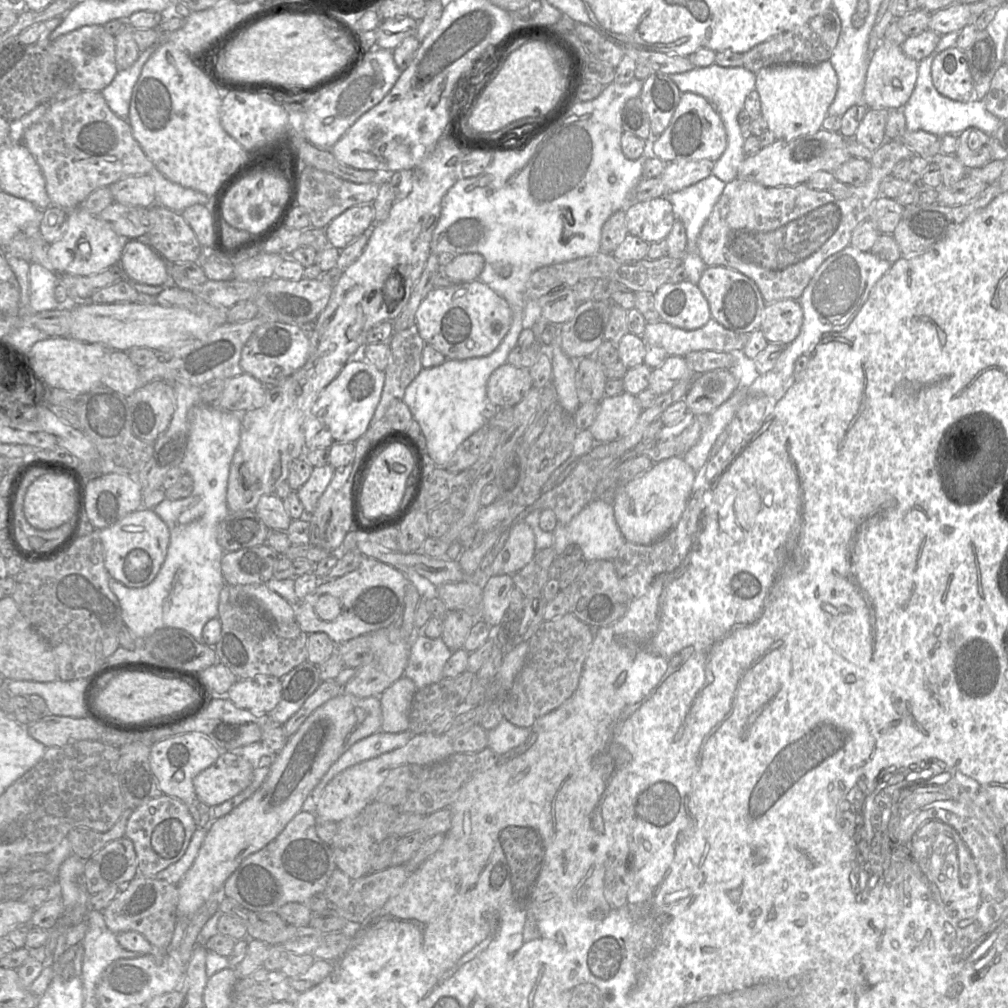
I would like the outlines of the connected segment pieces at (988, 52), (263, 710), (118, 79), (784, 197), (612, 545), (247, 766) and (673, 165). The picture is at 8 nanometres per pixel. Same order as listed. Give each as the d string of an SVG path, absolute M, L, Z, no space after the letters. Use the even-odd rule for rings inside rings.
M987 29L979 30L974 42L963 50L974 82L976 98L987 94L995 75L996 45Z
M267 675L238 679L227 692L237 708L247 710L257 717L267 717L281 699L281 680Z
M159 41L156 42L156 44L153 45L152 47L145 50L144 52L141 52L137 61L130 68L118 71L112 82L101 91L101 94L106 100L111 111L114 112L121 119L127 120L127 122L134 86L138 81L144 64L147 62L150 56L156 51L156 47L158 47L158 45Z
M886 140L883 144L881 144L881 146L878 149L873 151L873 156L869 160L871 167L867 181L861 186L855 186L856 188L854 188L854 195L846 199L838 199L834 195L825 190L812 189L805 183L798 184L795 186L766 187L756 182L736 178L730 181L728 184L726 184L719 200L713 208L711 215L704 224L700 232L699 238L697 240L697 253L707 266L724 266L738 271L750 278L751 280L753 280L758 286L766 304L789 298L793 300L798 300L802 296L805 288L808 286L811 279L814 277L815 273L822 265L822 263L833 254L836 254L837 252L849 246L853 230L859 224L868 220L869 207L871 206L873 201L875 201L877 198L880 198L879 196L881 182L886 177L891 176L893 168L899 162L914 155L919 156L918 154L914 153L914 151L911 150L908 146L906 146L903 142Z
M595 499L578 513L569 523L558 523L554 531L553 548L556 556L563 554L569 545L577 545L583 553L583 560L613 560L625 544L614 516L613 502L610 500Z
M221 751L214 764L198 774L193 785L197 799L211 808L245 790L253 778L253 767L244 757Z
M681 160L667 163L660 178L666 183L670 193L689 187L712 174L714 162L711 160Z

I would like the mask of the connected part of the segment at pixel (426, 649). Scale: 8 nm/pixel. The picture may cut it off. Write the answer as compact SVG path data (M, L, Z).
M417 635L410 644L404 676L411 679L417 689L437 683L444 678L443 669L451 654L441 637Z

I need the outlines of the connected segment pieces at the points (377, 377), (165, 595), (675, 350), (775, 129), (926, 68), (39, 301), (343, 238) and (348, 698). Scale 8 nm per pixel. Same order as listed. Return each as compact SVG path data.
M350 360L326 386L304 424L305 452L333 445L355 443L367 431L380 402L385 373L364 361Z
M196 406L189 411L186 452L178 467L192 477L193 490L183 499L164 499L153 509L170 532L166 558L155 579L145 587L130 588L113 577L109 579L109 586L120 604L123 623L138 639L144 639L158 629L172 627L183 629L196 640L203 641L204 625L218 617L220 593L226 582L221 571L224 551L217 542L217 526L229 511L226 499L228 476L233 455L240 442L241 413L244 412L225 411L211 406Z
M714 319L700 329L687 331L665 322L647 323L642 335L646 345L666 350L669 356L684 357L697 351L741 351L749 334L729 330Z
M829 59L816 65L773 65L756 74L755 90L761 100L761 116L777 140L811 135L822 129L837 89L838 77Z
M950 32L941 35L940 40L927 57L918 61L918 73L914 90L900 109L906 119L906 127L908 131L924 130L937 136L946 134L959 134L969 128L976 127L988 135L993 135L1000 126L1000 119L991 115L983 100L974 100L962 102L941 95L933 85L931 77L931 65L937 54L941 51L956 46L958 32Z
M32 263L29 268L29 309L31 313L40 313L58 309L71 309L76 305L63 305L54 296L58 285L58 275L40 264Z
M372 204L355 205L334 218L325 228L333 247L342 250L374 226Z
M342 691L316 709L291 735L284 748L277 753L269 773L260 788L229 814L211 823L198 855L183 876L178 888L178 918L191 918L196 911L216 892L223 889L228 877L249 855L256 853L272 842L284 830L287 824L300 812L308 795L321 781L331 765L352 745L381 731L382 710L379 696L360 698Z

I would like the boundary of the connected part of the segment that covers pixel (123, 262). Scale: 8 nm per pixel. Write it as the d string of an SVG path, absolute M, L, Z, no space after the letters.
M146 238L126 241L119 265L126 279L159 286L168 277L164 259L147 243Z

